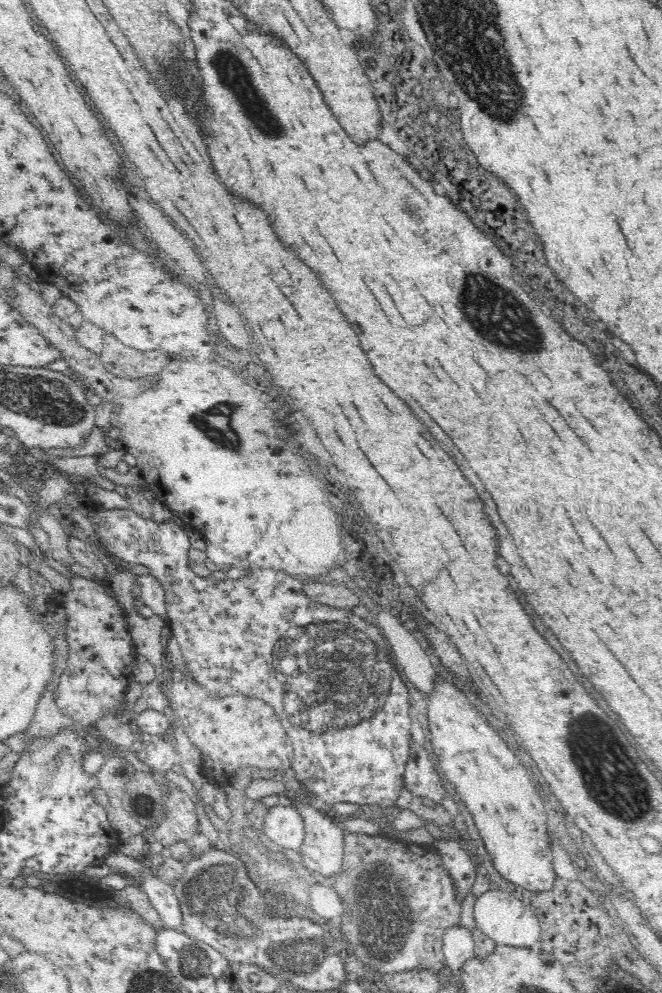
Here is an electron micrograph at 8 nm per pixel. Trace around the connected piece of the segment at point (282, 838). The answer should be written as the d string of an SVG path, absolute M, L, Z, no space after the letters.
M275 805L269 807L264 819L264 834L282 848L296 850L304 840L304 821L297 808Z

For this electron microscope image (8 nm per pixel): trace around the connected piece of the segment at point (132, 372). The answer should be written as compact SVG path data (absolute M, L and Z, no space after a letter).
M104 331L102 364L116 377L128 380L147 378L159 374L167 361L161 350L142 351L126 346L116 336Z

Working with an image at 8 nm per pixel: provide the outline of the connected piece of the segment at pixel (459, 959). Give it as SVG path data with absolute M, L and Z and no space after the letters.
M461 924L447 928L442 938L442 954L453 974L460 974L465 960L475 956L471 931Z

